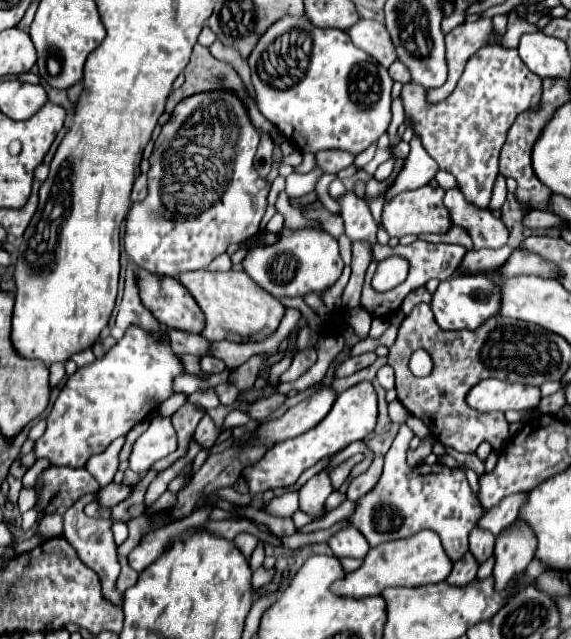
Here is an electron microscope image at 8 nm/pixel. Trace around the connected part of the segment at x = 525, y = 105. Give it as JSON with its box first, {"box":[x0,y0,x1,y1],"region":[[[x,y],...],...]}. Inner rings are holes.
{"box":[401,30,541,208],"region":[[[493,30],[489,42],[469,58],[463,76],[449,98],[429,106],[425,100],[425,88],[421,88],[419,84],[405,84],[401,90],[401,98],[403,98],[405,114],[413,118],[415,134],[421,136],[427,154],[439,164],[439,168],[445,168],[457,178],[465,198],[469,198],[473,204],[481,208],[487,208],[495,178],[499,174],[499,152],[501,146],[505,144],[505,132],[509,130],[509,124],[513,124],[517,114],[529,108],[537,108],[541,100],[541,78],[525,66],[525,62],[519,58],[517,48],[501,46],[501,36]]]}

